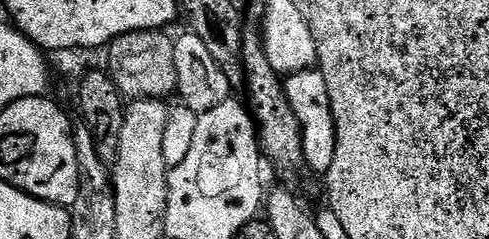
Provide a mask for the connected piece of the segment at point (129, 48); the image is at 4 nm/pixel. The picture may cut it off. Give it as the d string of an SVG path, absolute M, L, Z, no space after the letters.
M136 31L123 34L108 46L109 67L113 83L121 91L124 98L160 99L177 91L178 79L175 66L174 38L165 31Z

